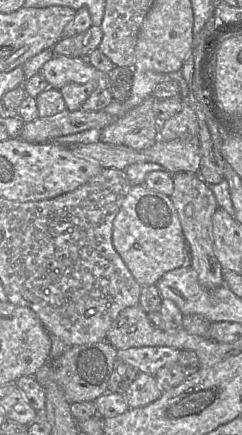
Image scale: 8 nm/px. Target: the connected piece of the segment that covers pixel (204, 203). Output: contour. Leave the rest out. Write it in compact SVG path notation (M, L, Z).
M178 172L173 175L174 190L170 196L178 214L183 235L191 252L191 267L197 273L199 283L214 289L225 284L223 269L215 255L212 233L212 217L218 208L210 186L195 173Z

